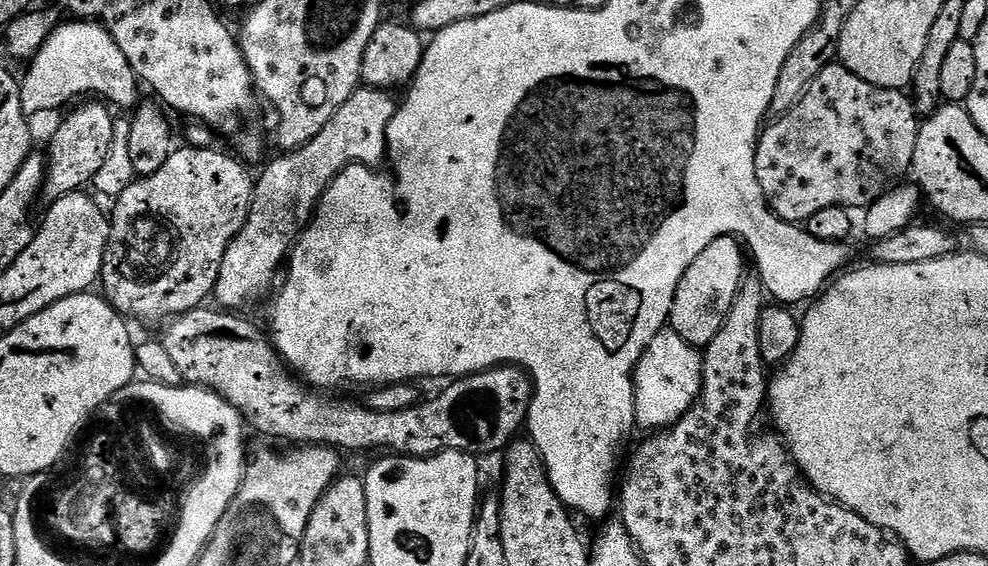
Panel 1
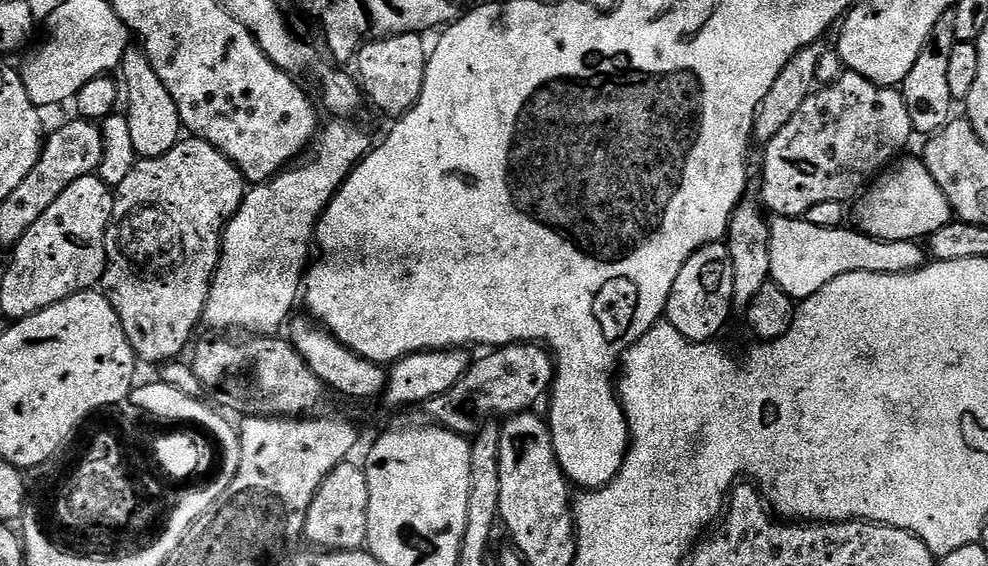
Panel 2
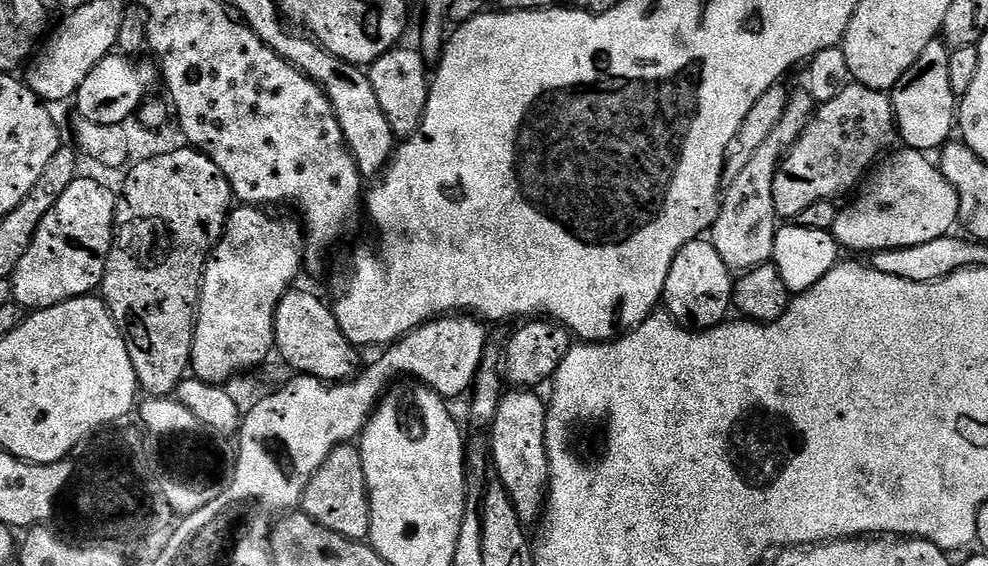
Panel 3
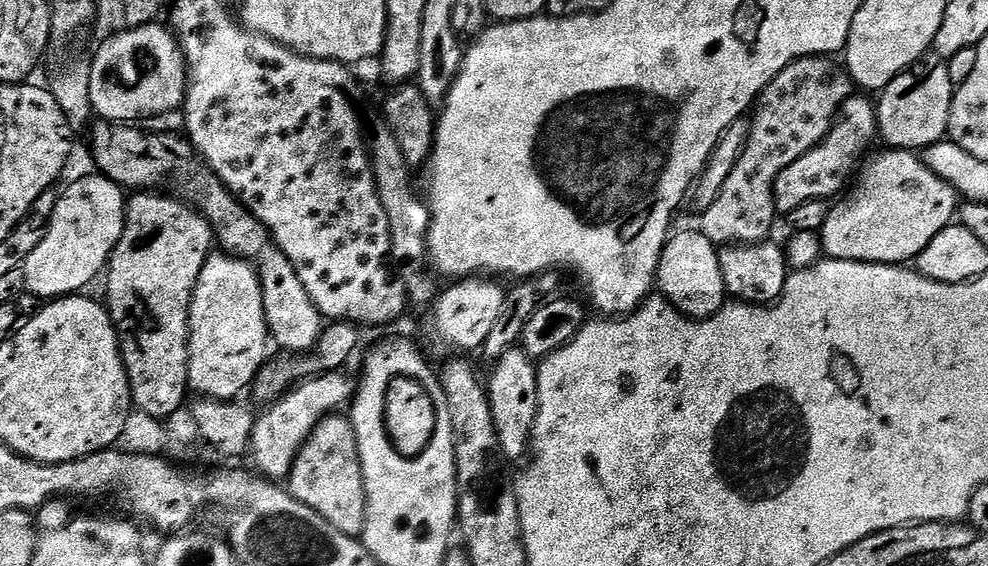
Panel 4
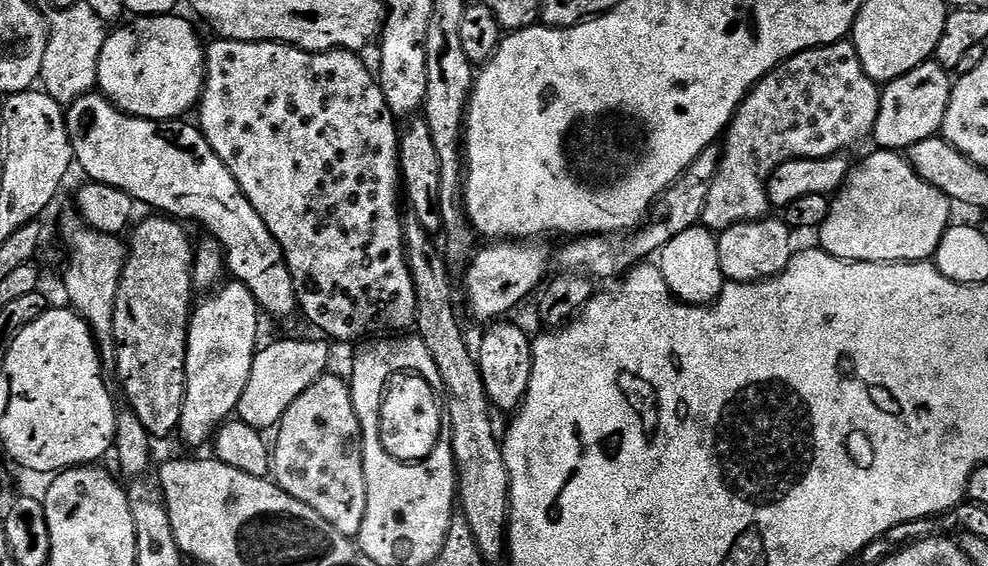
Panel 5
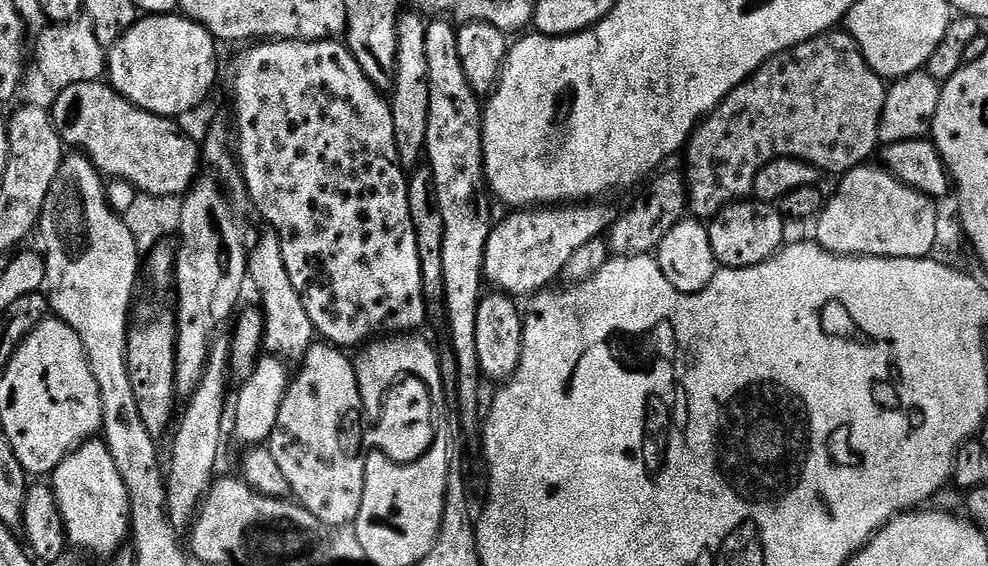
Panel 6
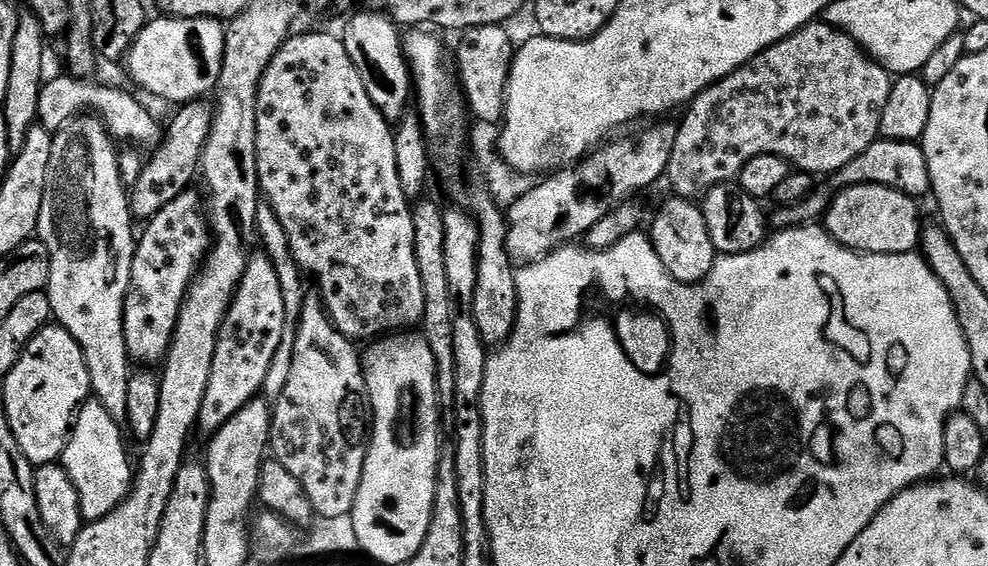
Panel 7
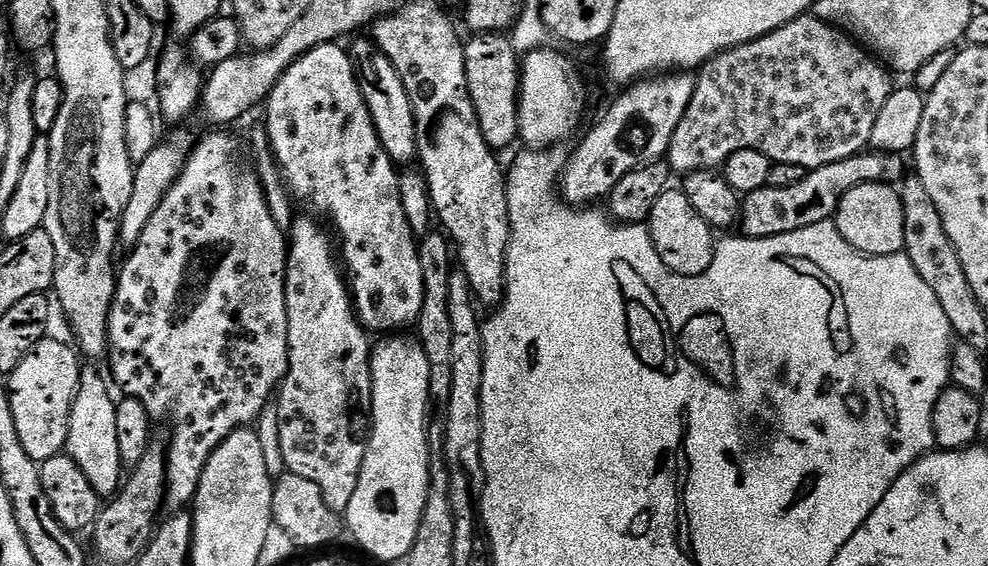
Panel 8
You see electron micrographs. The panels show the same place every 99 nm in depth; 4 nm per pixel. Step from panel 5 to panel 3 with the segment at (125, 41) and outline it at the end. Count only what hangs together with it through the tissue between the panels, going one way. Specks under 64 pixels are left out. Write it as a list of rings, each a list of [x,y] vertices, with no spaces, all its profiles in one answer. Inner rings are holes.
[[[109,54],[102,62],[98,62],[98,66],[86,74],[74,97],[79,115],[90,122],[103,124],[122,124],[124,120],[135,117],[141,105],[149,99],[148,91],[158,84],[158,68],[155,63],[136,63],[140,62],[123,54]]]

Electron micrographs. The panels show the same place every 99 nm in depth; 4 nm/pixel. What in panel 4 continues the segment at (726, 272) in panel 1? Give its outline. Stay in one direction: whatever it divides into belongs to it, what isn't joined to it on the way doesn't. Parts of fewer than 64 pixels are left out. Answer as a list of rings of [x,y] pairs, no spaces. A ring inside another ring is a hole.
[[[699,230],[678,232],[669,235],[668,244],[662,250],[662,258],[656,271],[656,284],[659,291],[682,315],[694,320],[709,320],[726,303],[717,245],[712,244],[710,238],[706,238],[706,234]]]

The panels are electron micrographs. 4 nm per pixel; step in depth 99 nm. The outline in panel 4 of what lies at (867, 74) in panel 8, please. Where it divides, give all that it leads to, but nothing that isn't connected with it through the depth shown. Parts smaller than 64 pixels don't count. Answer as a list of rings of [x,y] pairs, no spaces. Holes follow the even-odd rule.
[[[807,56],[801,60],[790,62],[766,90],[760,92],[754,107],[750,112],[750,127],[748,141],[744,152],[734,164],[734,170],[730,172],[730,178],[726,178],[722,186],[722,194],[714,202],[714,206],[703,209],[704,216],[698,224],[699,231],[710,238],[710,242],[717,246],[730,244],[758,244],[769,239],[772,227],[776,224],[778,213],[774,202],[774,182],[790,162],[798,162],[802,154],[814,150],[826,138],[826,134],[832,129],[838,117],[841,115],[848,97],[853,95],[854,85],[847,71],[838,69],[832,65],[831,59],[823,56]]]

